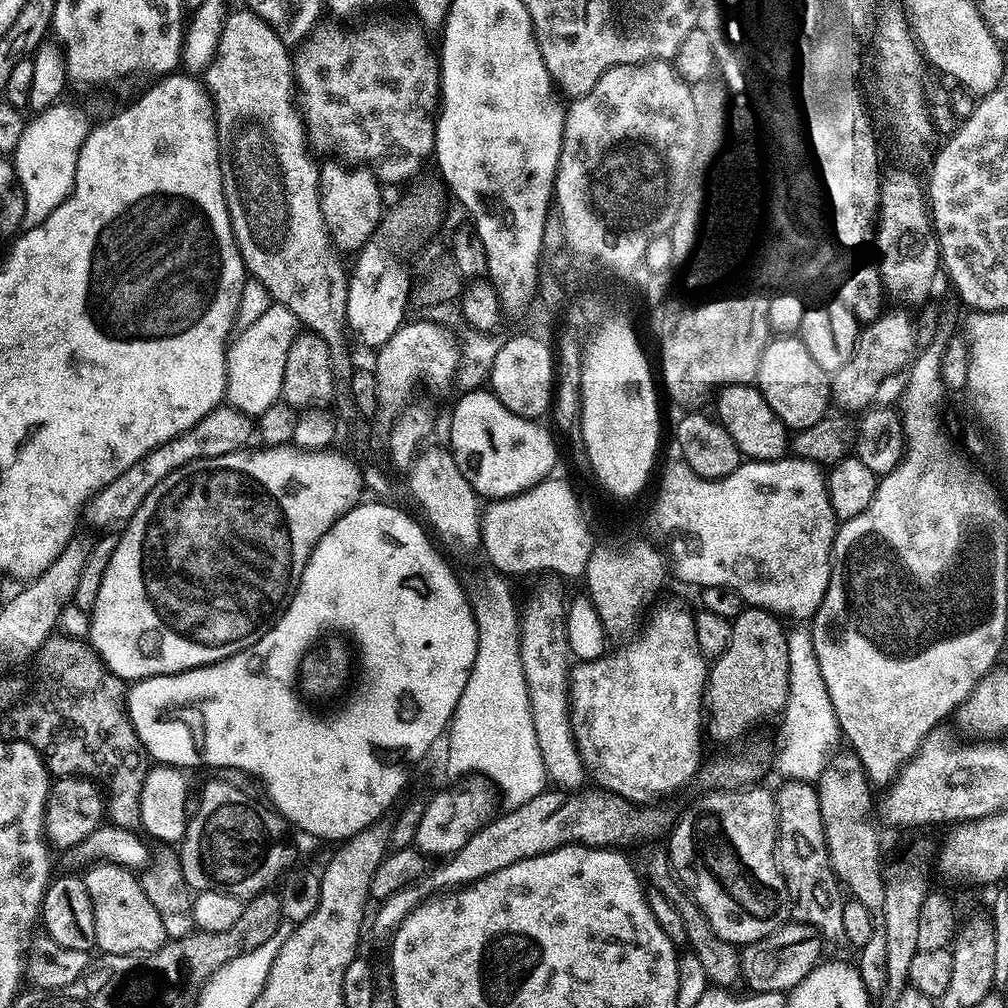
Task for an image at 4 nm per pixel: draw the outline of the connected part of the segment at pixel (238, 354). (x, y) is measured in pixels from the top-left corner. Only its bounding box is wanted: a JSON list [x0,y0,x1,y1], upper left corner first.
[226,303,298,418]

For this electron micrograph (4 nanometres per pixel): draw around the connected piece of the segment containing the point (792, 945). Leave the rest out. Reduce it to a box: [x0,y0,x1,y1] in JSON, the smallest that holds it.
[739,922,822,992]

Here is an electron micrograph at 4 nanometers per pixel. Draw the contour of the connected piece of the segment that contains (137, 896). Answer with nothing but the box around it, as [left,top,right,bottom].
[82,862,168,956]

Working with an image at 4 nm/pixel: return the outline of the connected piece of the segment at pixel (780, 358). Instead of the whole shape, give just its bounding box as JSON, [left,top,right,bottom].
[755,334,832,430]

